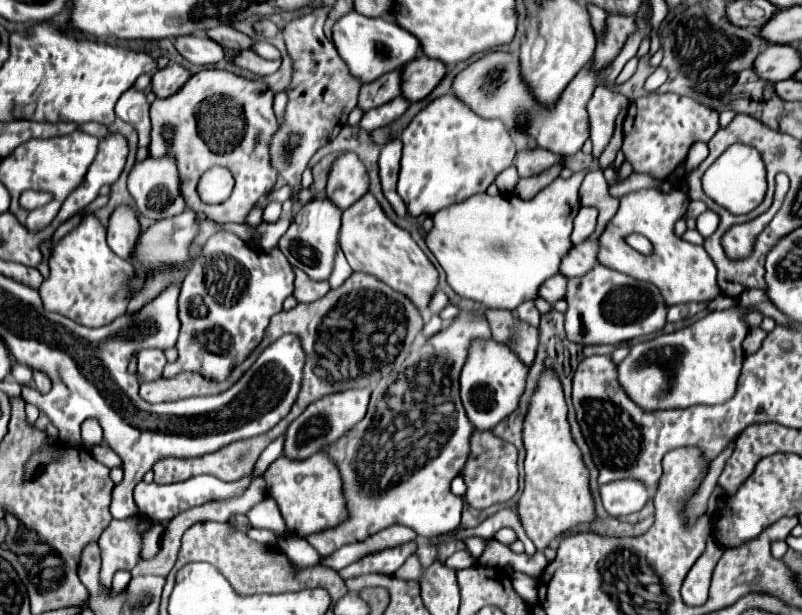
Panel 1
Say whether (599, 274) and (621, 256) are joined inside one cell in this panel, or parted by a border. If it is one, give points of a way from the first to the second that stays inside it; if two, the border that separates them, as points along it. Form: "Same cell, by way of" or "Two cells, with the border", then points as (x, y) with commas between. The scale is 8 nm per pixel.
Two cells, with the border (597, 262), (603, 263), (606, 267), (615, 269), (620, 273), (625, 273), (634, 279), (653, 283), (660, 290), (667, 307)

